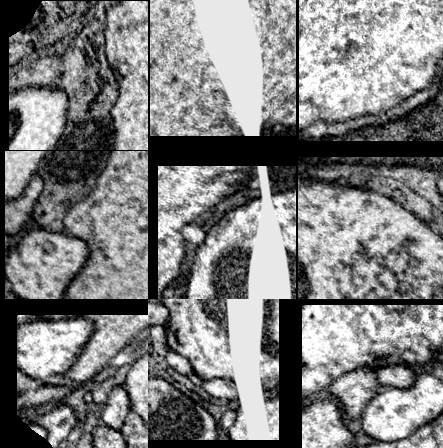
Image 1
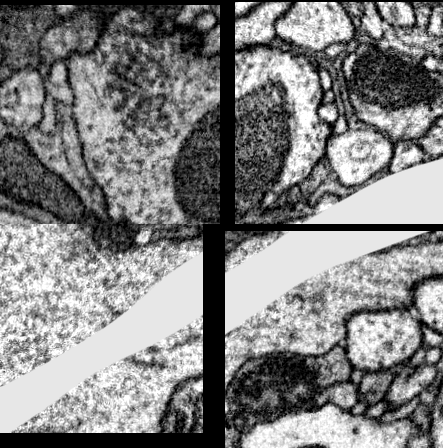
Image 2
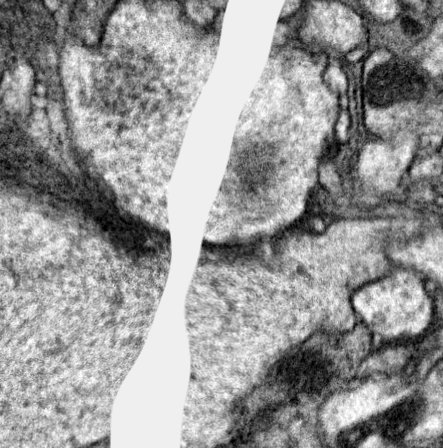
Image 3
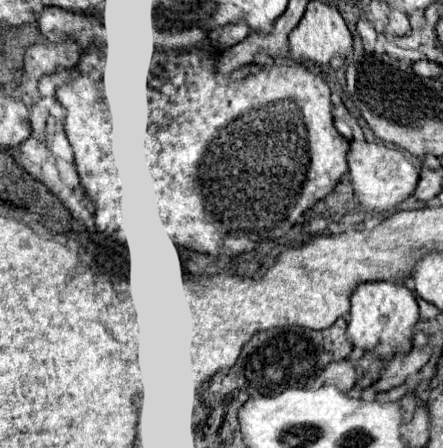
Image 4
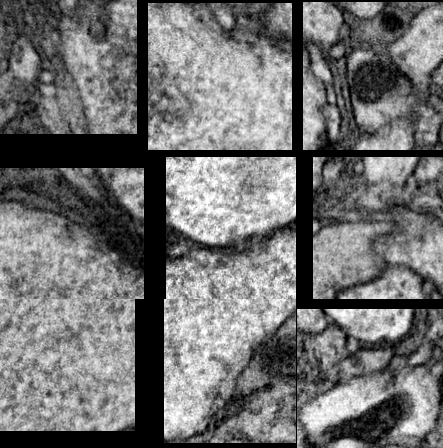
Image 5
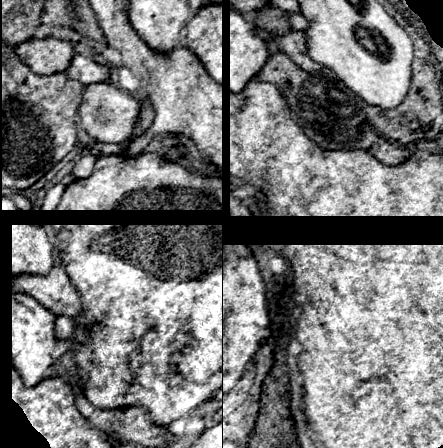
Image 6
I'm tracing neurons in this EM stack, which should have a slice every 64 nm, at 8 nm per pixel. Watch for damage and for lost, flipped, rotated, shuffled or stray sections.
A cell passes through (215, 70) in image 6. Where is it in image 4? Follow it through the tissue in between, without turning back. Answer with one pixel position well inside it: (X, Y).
(382, 317)

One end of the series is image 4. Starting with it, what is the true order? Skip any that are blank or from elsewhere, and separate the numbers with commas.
4, 2, 6, 1, 3, 5

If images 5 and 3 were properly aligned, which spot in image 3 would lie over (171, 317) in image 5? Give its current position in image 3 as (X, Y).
(144, 320)

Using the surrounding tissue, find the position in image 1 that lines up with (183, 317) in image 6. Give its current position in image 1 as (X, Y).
(345, 259)

